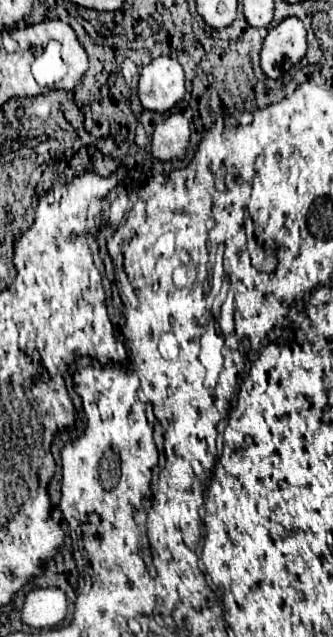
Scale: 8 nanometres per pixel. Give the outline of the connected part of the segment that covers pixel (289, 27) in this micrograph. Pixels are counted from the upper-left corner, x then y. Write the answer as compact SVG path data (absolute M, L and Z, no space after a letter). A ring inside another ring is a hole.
M288 17L268 31L260 51L260 65L270 79L280 79L284 67L302 61L304 55L306 27L298 17Z

